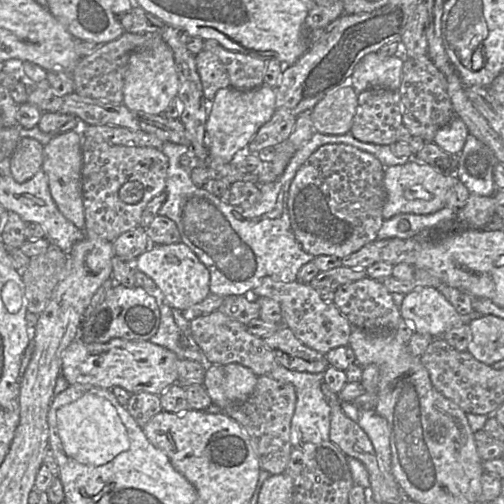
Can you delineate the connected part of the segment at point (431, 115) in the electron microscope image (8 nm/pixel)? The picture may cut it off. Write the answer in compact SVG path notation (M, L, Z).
M428 56L408 57L404 61L399 94L403 125L412 136L419 136L425 142L433 142L437 131L457 117L448 94L447 79Z

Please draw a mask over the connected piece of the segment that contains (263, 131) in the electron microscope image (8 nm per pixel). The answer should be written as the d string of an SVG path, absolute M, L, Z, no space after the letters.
M277 108L272 118L265 123L247 146L247 152L259 153L261 150L277 146L292 134L297 116L286 108Z

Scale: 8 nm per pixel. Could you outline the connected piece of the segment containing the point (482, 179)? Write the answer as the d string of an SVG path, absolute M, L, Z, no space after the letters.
M469 134L458 154L457 177L469 194L493 196L496 186L493 169L498 161L494 153L481 141Z

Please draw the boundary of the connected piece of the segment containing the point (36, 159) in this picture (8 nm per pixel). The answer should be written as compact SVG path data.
M22 137L10 159L13 178L24 183L42 169L44 146L34 138Z

